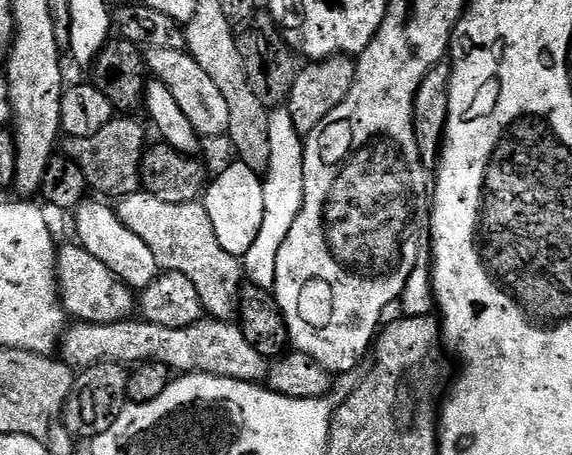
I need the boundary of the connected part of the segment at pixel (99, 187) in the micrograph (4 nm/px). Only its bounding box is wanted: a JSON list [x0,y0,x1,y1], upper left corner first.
[61,114,148,198]

